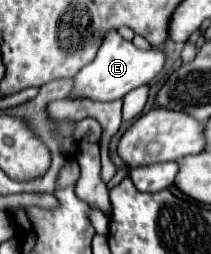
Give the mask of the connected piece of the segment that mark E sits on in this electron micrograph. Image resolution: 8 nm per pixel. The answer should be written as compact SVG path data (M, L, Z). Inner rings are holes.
M109 30L103 38L103 44L101 44L95 60L91 64L87 64L85 68L81 68L81 72L75 76L75 94L71 94L71 98L87 96L91 100L101 100L101 102L119 100L133 88L149 84L163 70L165 62L167 62L165 50L135 48L135 44L129 40L123 40L117 34L117 30Z

